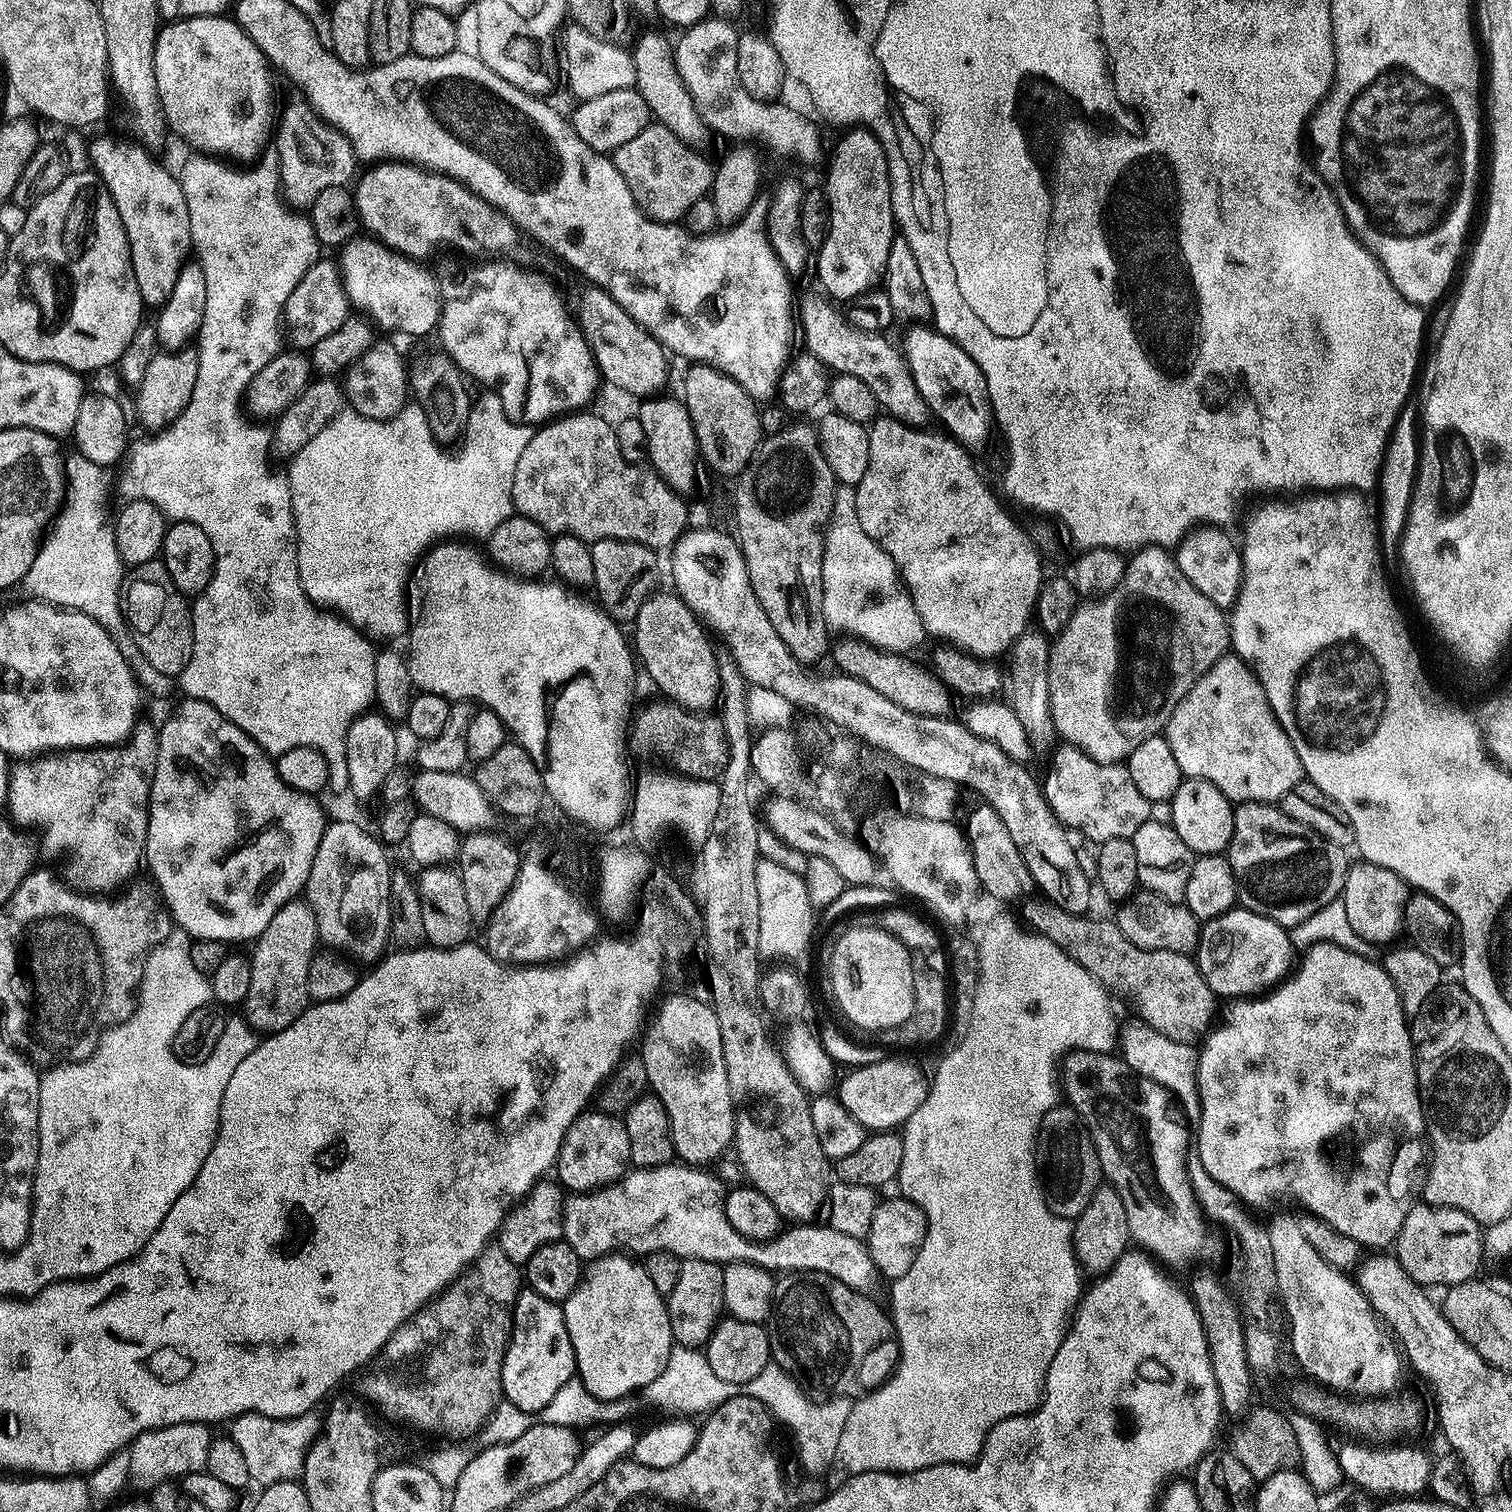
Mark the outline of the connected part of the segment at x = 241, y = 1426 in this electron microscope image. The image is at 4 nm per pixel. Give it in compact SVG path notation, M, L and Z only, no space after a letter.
M311 1411L301 1416L292 1416L288 1420L279 1420L257 1412L246 1412L231 1421L230 1435L238 1450L242 1450L246 1470L255 1483L257 1480L260 1486L267 1486L283 1480L301 1479L306 1454L309 1448L317 1443L322 1432L321 1417L316 1415L315 1411Z

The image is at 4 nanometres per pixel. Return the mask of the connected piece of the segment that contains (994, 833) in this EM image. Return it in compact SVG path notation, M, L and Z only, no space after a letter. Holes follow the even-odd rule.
M981 803L968 816L966 825L966 839L971 848L972 860L975 862L975 874L979 887L996 900L1002 902L1021 901L1025 896L1035 893L1036 887L1033 875L1030 874L1026 860L1014 846L1014 838L1010 838L1010 830L998 818L998 814L990 805ZM1023 894L1026 894L1023 896Z

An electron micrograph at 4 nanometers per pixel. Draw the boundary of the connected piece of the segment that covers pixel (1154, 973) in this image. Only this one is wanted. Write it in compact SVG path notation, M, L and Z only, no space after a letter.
M1037 898L1025 901L1021 907L1023 921L1035 932L1050 938L1064 952L1070 954L1079 965L1094 977L1111 994L1118 995L1133 1004L1139 1019L1150 1025L1160 1034L1174 1041L1184 1043L1195 1043L1202 1035L1211 1031L1215 1023L1216 1003L1218 998L1210 990L1209 984L1200 972L1200 967L1191 955L1177 954L1172 950L1142 950L1126 938L1122 930L1118 929L1116 922L1108 918L1090 918L1091 916L1070 915L1068 911L1062 910L1056 904L1048 900L1036 900Z

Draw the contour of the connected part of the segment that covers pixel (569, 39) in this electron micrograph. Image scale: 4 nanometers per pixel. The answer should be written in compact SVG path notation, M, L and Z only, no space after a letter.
M574 22L563 29L558 40L558 52L562 57L563 79L564 76L568 79L568 88L576 95L577 101L598 98L598 94L610 94L610 90L626 90L636 86L636 67L631 51L602 38L594 38L594 34Z

